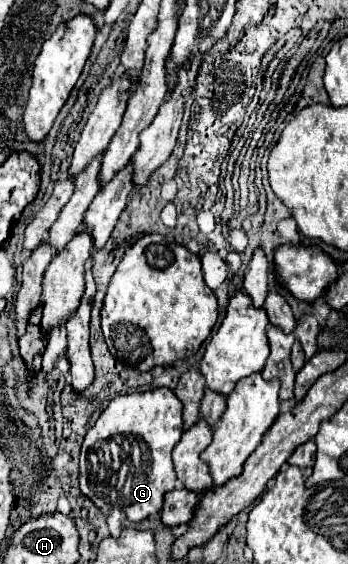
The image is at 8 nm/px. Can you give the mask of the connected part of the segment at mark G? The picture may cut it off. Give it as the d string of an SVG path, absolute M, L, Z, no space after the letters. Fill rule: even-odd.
M159 387L147 393L131 393L115 397L109 403L109 407L101 413L97 423L85 435L79 467L81 493L103 511L111 509L125 511L129 521L143 521L149 515L159 513L163 509L165 493L175 489L177 473L173 467L171 451L181 439L181 435L183 435L183 403L171 389ZM115 435L131 435L131 437L115 437ZM109 437L111 441L107 443L109 451L113 445L111 451L113 465L111 471L103 471L103 461L95 457L95 441L105 441ZM115 443L121 445L119 455Z

